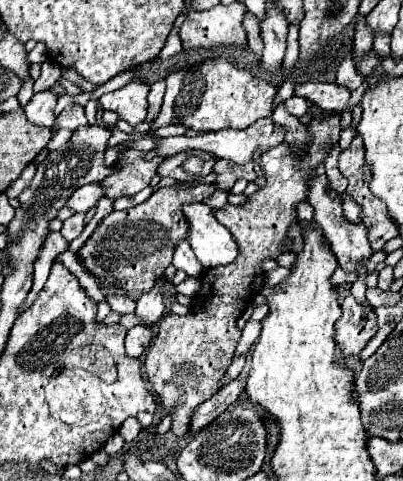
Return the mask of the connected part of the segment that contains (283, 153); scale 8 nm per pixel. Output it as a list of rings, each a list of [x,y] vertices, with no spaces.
[[[310,104],[308,114],[312,116],[312,120],[310,124],[306,124],[306,130],[310,134],[310,148],[306,148],[306,154],[296,156],[284,142],[270,148],[270,152],[264,152],[260,160],[260,166],[268,180],[266,186],[252,194],[242,206],[228,204],[222,210],[214,210],[218,222],[234,234],[234,240],[240,246],[240,254],[234,264],[204,270],[202,288],[192,302],[190,314],[166,314],[158,324],[160,332],[146,354],[144,368],[152,384],[152,392],[160,396],[160,402],[168,412],[174,412],[170,430],[176,438],[184,438],[190,432],[194,410],[214,392],[218,392],[218,388],[224,386],[220,384],[220,380],[224,378],[224,372],[234,358],[234,348],[240,338],[236,320],[242,316],[248,302],[262,292],[266,280],[262,262],[266,258],[276,258],[288,252],[288,230],[292,222],[298,220],[296,206],[308,200],[306,184],[314,178],[316,168],[324,164],[332,146],[340,138],[338,112],[326,112]]]

